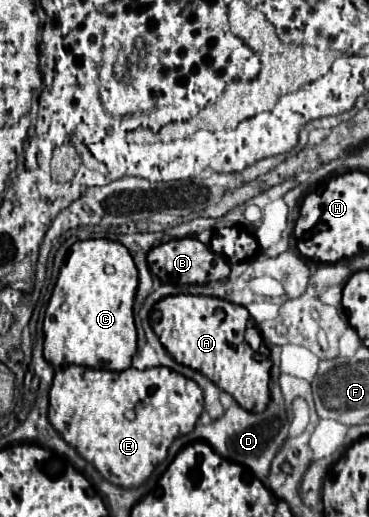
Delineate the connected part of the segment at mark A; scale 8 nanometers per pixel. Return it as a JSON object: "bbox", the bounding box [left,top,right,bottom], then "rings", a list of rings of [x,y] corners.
{"bbox":[151,296,271,412],"rings":[[[167,296],[153,306],[151,326],[157,332],[161,344],[179,362],[201,374],[209,376],[221,390],[229,392],[245,410],[263,412],[271,400],[271,358],[269,348],[261,346],[253,350],[245,340],[245,328],[249,324],[247,308],[213,298],[213,296]]]}

